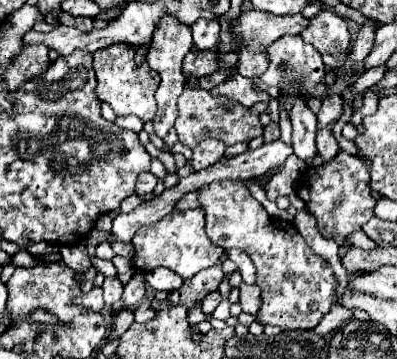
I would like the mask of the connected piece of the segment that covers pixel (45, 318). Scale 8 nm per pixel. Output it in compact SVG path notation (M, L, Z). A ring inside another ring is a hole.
M38 309L38 311L34 311L34 317L32 317L32 321L30 323L42 323L42 325L56 325L56 323L62 323L56 315L52 315L52 313L48 313L48 311L42 311L42 309Z

